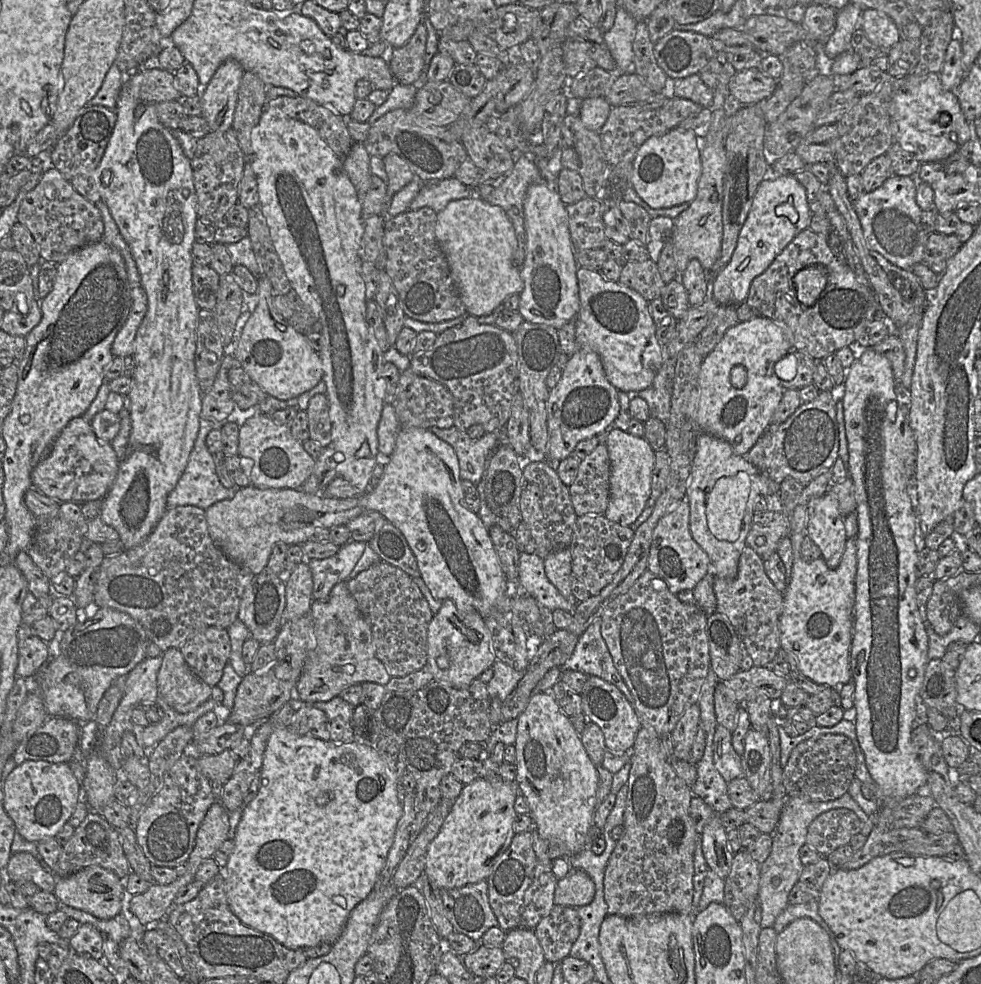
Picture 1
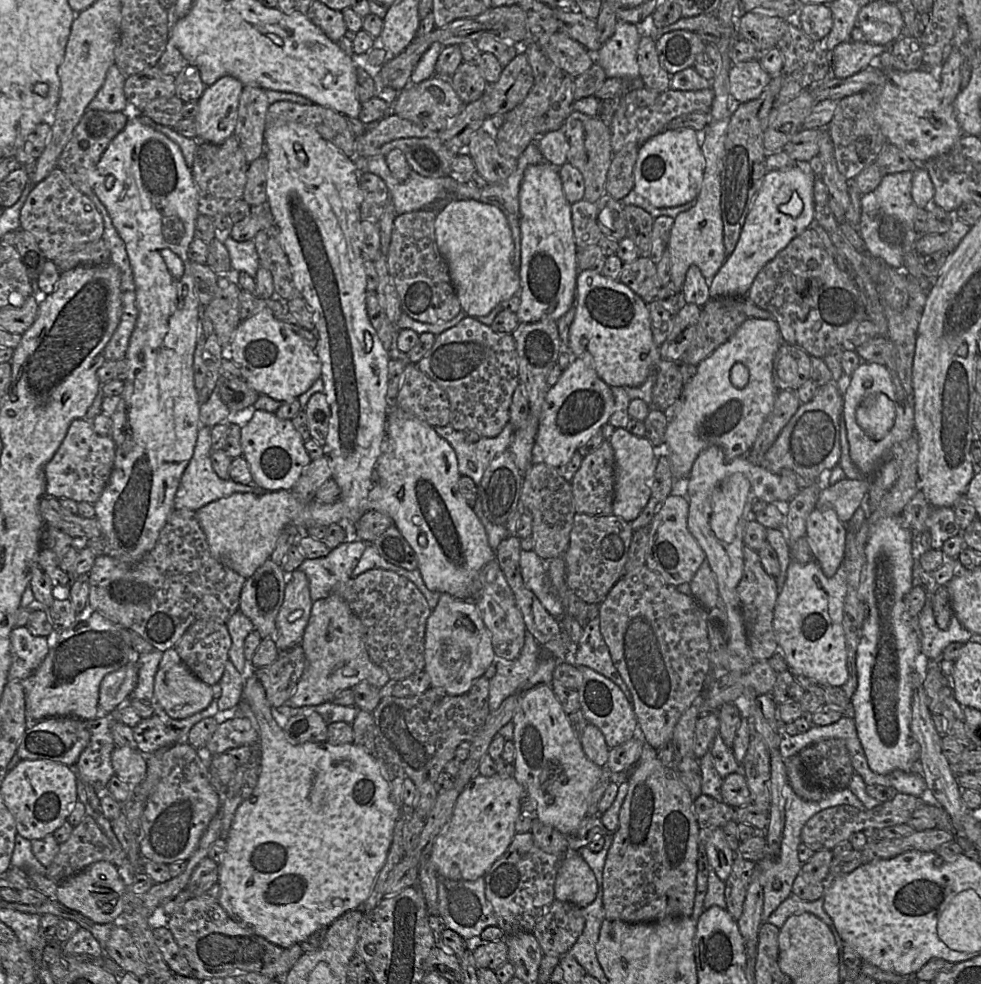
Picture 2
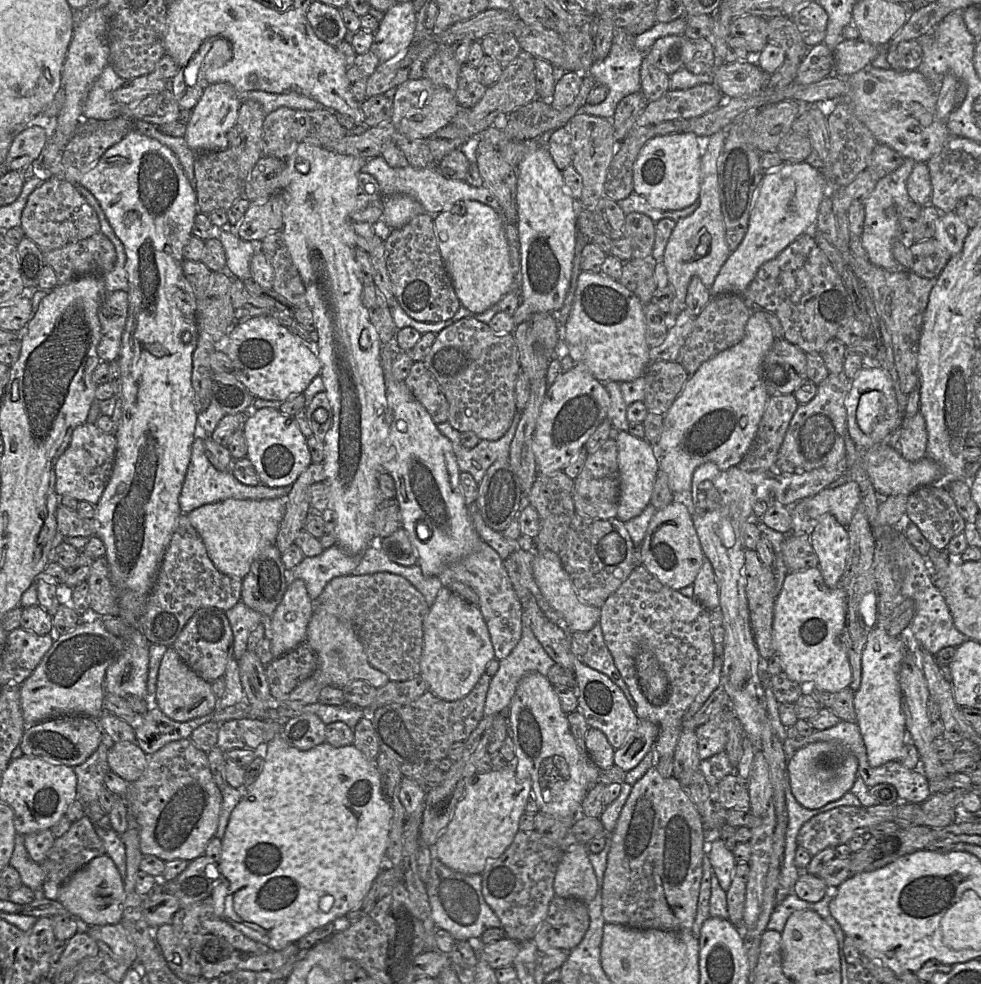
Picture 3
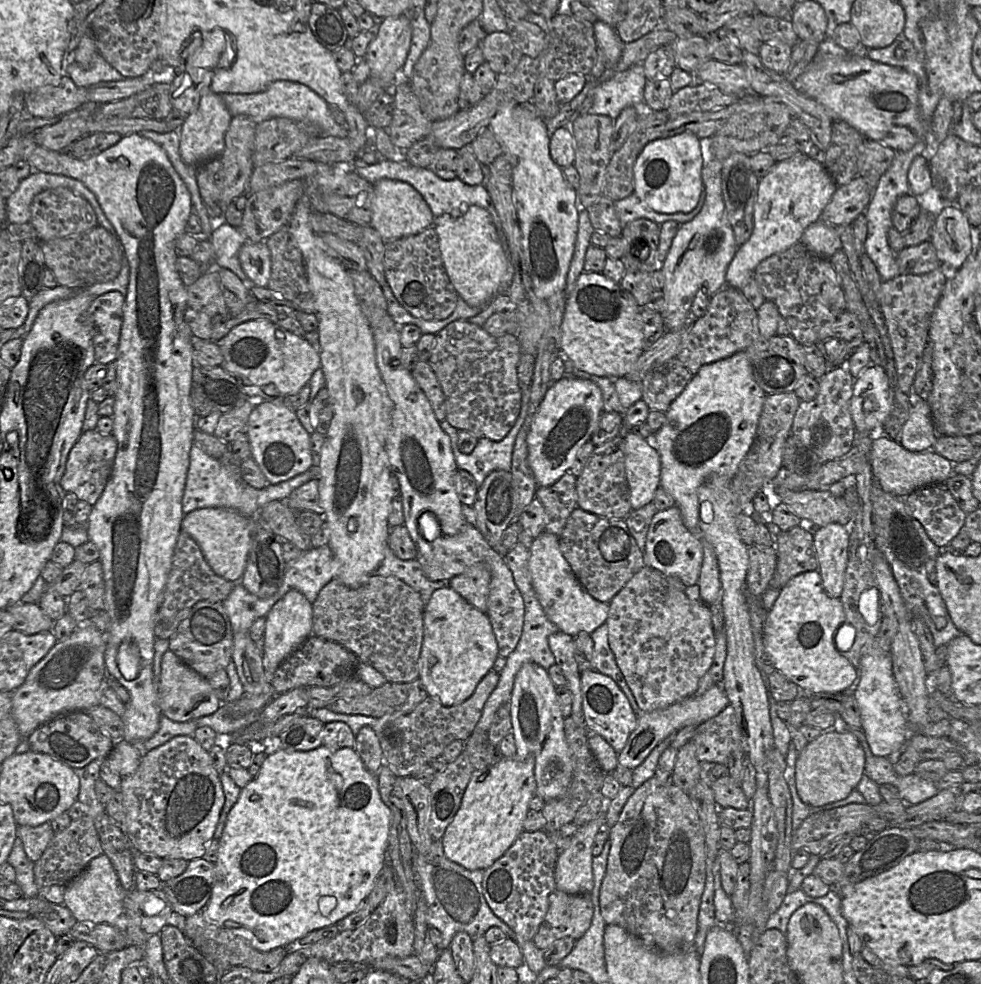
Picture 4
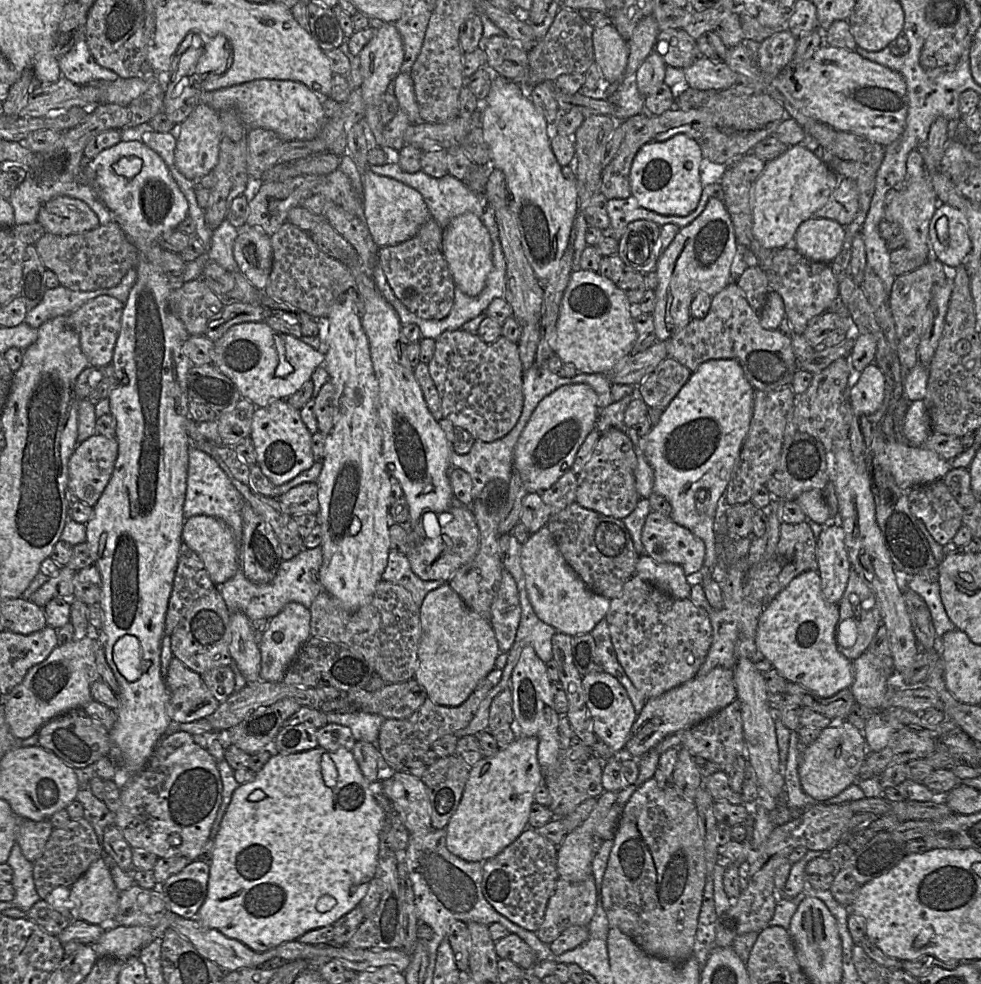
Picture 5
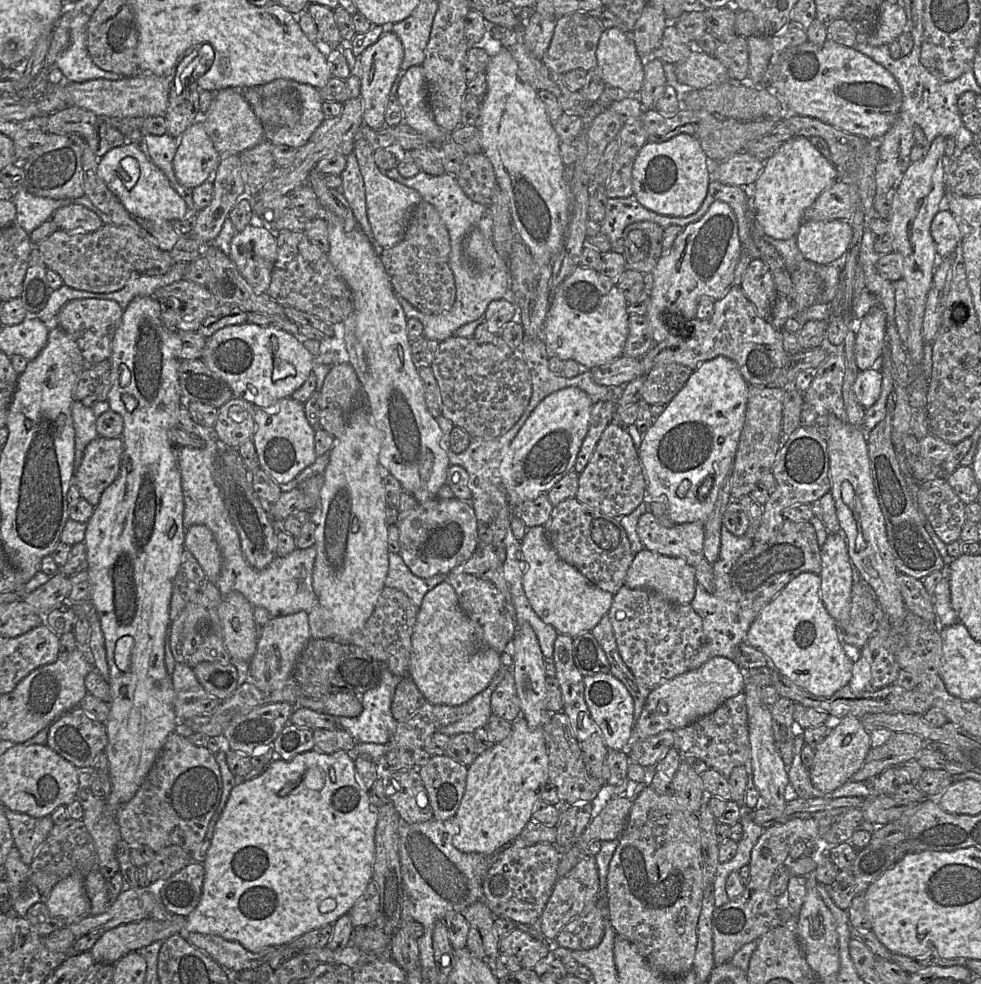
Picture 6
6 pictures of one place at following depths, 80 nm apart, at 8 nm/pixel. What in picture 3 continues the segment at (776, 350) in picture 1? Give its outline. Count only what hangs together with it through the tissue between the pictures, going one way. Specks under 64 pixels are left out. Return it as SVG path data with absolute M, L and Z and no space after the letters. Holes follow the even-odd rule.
M754 310L746 324L745 335L741 342L727 350L720 352L713 358L702 363L699 369L694 374L690 375L689 379L685 383L682 392L674 401L668 412L664 415L664 424L657 445L661 449L660 469L667 474L669 488L673 493L682 493L688 491L691 492L693 473L698 466L706 462L713 462L718 466L720 470L727 470L733 466L738 466L738 464L742 461L742 459L750 449L756 437L759 424L761 422L768 400L770 398L770 395L767 392L764 382L760 376L760 367L764 357L772 348L776 338L774 337L772 327L768 322L765 313L766 311L764 310Z

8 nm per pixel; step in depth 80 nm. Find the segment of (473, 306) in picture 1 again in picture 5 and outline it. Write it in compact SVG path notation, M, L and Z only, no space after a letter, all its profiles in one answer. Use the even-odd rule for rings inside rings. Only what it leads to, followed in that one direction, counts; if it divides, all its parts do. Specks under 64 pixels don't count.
M466 212L454 217L443 229L442 254L448 264L455 285L468 296L477 296L485 287L493 268L492 241L487 228L478 216Z

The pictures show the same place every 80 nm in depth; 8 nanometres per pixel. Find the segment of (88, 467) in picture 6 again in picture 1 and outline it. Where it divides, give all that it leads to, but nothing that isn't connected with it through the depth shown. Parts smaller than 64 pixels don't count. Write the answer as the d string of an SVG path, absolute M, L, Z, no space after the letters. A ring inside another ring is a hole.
M75 417L62 429L50 453L31 471L32 486L44 495L79 505L104 499L119 471L119 460L111 443L97 438L91 423Z

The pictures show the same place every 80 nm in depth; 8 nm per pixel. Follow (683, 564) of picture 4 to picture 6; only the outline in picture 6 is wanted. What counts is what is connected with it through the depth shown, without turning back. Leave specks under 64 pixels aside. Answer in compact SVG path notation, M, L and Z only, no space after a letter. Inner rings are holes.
M646 512L638 520L637 533L647 550L684 559L695 568L704 559L704 524L696 521L666 528L651 512Z

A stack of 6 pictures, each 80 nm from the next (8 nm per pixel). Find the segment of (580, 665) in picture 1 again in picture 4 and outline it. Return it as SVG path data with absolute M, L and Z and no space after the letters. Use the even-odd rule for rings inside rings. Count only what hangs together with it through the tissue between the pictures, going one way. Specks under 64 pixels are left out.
M602 624L590 635L594 642L594 651L591 661L593 670L611 677L618 684L628 698L635 715L639 717L642 711L640 710L636 699L625 680L623 673L619 669L614 653L610 648L607 624Z

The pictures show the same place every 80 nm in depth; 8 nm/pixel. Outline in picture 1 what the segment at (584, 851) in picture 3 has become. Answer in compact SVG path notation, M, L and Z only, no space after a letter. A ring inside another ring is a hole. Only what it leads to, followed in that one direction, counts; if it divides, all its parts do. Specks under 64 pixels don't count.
M572 870L557 881L554 891L554 904L580 907L592 902L595 884L583 870Z

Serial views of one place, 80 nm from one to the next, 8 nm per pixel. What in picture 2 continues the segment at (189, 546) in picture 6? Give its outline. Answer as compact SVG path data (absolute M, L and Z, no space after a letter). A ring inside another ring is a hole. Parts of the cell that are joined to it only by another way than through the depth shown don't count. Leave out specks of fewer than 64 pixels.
M291 490L264 494L247 492L211 502L197 510L196 516L206 535L211 556L247 579L271 556L285 526L294 525L301 535L307 535L306 530L311 526L329 526L347 518L347 506L340 499L329 504L316 500L303 504Z

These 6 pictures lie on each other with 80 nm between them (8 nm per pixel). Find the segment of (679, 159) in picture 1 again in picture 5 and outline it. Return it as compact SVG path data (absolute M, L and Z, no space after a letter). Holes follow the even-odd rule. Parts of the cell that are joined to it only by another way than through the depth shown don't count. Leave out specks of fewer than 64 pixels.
M678 134L665 142L649 142L638 151L632 163L632 195L640 206L660 215L688 216L695 211L702 196L702 160L698 142L685 134Z

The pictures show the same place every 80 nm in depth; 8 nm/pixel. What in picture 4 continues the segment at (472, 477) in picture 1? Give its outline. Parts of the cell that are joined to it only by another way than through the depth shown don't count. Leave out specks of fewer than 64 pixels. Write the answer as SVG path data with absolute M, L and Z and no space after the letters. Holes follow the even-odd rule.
M530 388L522 390L521 408L513 427L501 441L486 438L478 439L474 450L463 454L458 448L458 430L446 420L439 423L441 429L450 438L451 448L459 470L468 471L479 488L492 471L511 472L512 453L515 439L528 413Z

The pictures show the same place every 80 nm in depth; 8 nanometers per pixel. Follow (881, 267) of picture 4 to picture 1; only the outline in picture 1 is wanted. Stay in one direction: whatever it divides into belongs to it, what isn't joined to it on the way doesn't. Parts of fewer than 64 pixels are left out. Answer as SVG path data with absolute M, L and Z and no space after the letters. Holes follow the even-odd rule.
M892 175L871 192L864 192L853 201L853 207L860 221L867 246L884 256L889 262L901 269L912 271L914 265L924 262L928 233L921 222L923 211L916 203L917 178Z

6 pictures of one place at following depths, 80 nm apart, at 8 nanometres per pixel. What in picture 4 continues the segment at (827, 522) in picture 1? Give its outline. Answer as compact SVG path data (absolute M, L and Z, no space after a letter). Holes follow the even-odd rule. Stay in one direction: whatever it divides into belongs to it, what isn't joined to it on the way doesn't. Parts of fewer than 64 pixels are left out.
M839 523L817 528L813 535L822 586L831 598L840 598L848 563L850 535Z

